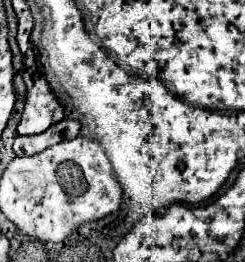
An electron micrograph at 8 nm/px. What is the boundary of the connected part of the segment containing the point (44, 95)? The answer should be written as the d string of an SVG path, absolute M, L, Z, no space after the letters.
M27 72L23 78L25 78L25 86L27 86L27 98L25 98L27 102L25 102L21 122L17 126L17 134L19 136L41 134L51 124L57 124L61 118L65 118L63 106L51 92L45 76L33 80Z

